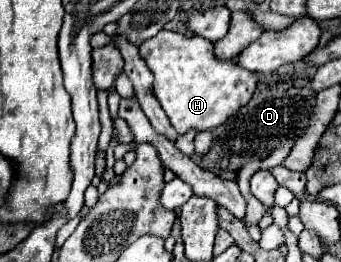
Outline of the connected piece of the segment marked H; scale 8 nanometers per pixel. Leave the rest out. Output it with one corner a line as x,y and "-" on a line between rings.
161,29
155,37
139,45
141,57
155,73
155,97
179,135
187,133
191,127
207,131
223,125
231,115
249,103
257,89
259,73
237,65
233,59
219,59
213,49
215,43
205,37
187,37
167,29

